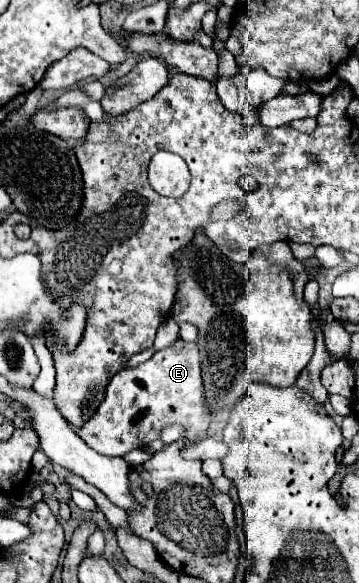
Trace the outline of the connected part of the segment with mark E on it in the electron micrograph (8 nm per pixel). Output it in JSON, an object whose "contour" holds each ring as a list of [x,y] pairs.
{"contour":[[[181,339],[171,347],[157,351],[149,361],[121,369],[107,385],[105,397],[107,399],[99,405],[97,413],[79,429],[79,435],[91,449],[111,457],[123,457],[127,451],[159,439],[161,429],[173,423],[187,427],[187,439],[203,439],[213,421],[213,415],[203,403],[205,395],[197,343]]]}

